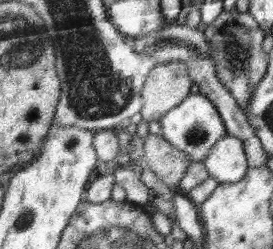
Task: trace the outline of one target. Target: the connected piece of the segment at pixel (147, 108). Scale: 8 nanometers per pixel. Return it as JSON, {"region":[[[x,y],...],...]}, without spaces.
{"region":[[[181,62],[160,64],[152,71],[152,79],[144,86],[144,121],[159,121],[167,111],[174,109],[191,95],[190,69]]]}

